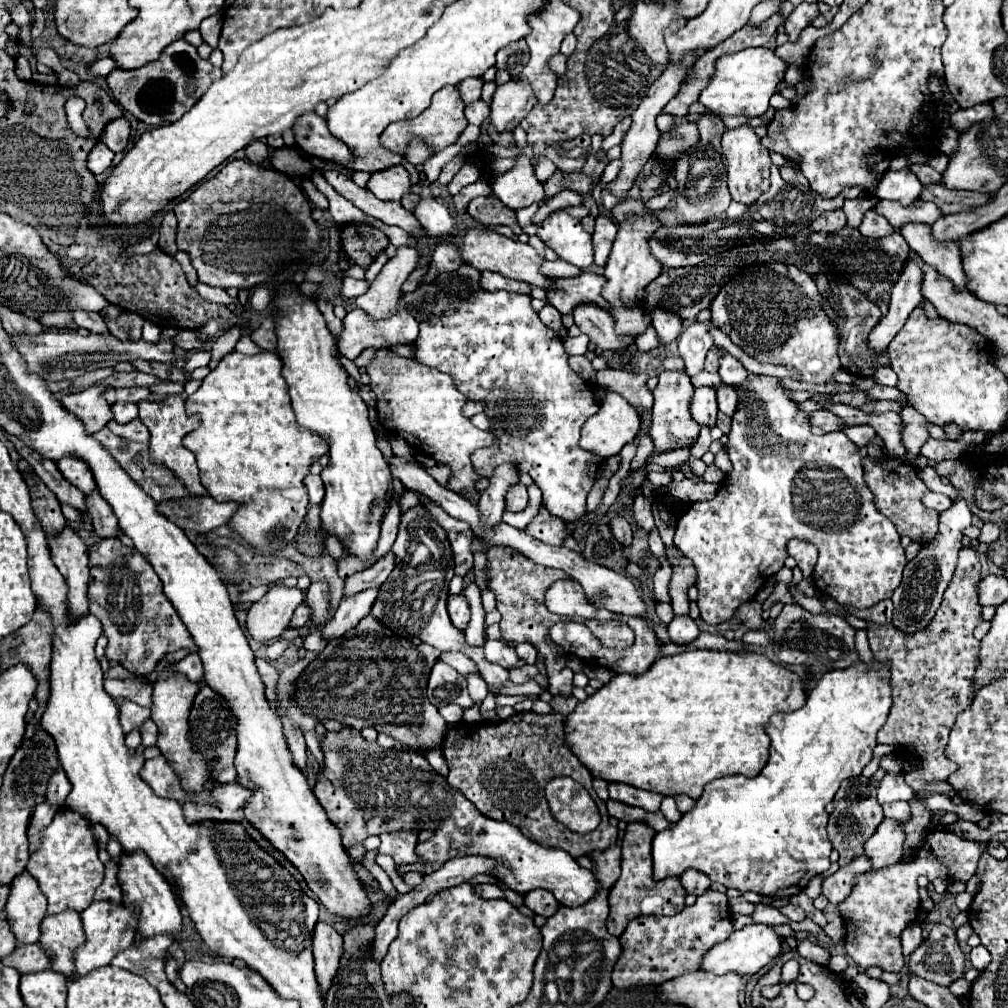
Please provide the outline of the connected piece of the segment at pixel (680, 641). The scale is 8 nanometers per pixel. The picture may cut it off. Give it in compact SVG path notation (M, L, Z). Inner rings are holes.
M676 616L668 624L668 634L676 646L690 646L690 640L696 640L700 630L690 616Z

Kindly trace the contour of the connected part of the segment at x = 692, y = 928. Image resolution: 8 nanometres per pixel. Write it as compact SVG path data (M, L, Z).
M708 888L696 898L694 906L686 906L680 914L674 916L638 916L634 918L624 934L620 936L622 944L622 954L614 966L612 972L612 984L616 988L630 988L630 986L646 986L646 984L662 984L666 980L672 980L676 976L694 972L700 968L704 954L714 946L724 942L730 934L734 932L732 928L732 916L728 910L728 898L722 892L716 892Z

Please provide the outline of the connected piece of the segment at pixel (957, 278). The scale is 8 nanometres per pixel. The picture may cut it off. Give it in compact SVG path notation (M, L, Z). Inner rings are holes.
M906 224L902 226L902 236L910 244L910 248L928 264L938 270L944 278L954 284L954 290L968 292L968 276L962 270L960 248L956 242L936 242L930 236L930 226L926 224Z

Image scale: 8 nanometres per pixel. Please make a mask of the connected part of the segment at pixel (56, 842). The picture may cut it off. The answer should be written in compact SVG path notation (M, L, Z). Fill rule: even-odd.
M66 808L58 810L52 824L42 834L42 846L30 854L26 870L38 880L40 890L48 898L48 912L50 914L58 914L58 912L68 910L68 908L78 910L78 912L88 908L92 904L94 890L102 884L102 878L104 878L104 864L98 860L98 848L96 848L94 834L90 830L90 822L86 818L82 818L78 812L72 812Z

